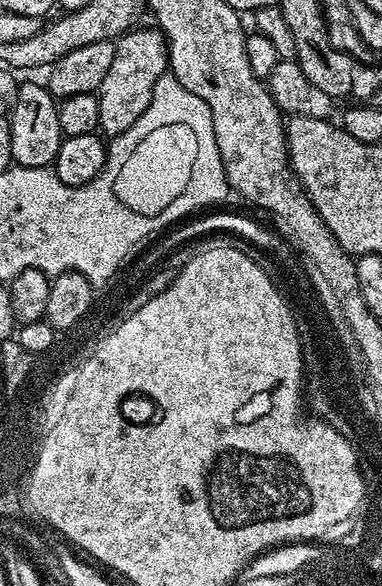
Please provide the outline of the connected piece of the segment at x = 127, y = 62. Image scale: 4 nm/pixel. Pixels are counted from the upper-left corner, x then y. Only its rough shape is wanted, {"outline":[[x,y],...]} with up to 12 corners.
{"outline":[[156,26],[119,37],[96,96],[99,131],[121,136],[169,71]]}

